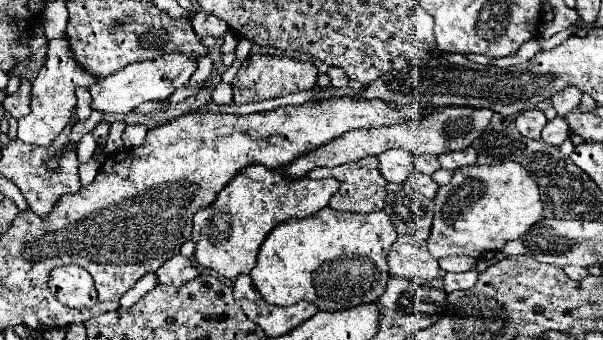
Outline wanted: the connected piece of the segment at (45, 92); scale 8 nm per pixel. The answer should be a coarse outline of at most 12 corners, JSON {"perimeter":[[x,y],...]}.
{"perimeter":[[50,40],[18,138],[52,146],[74,116],[74,88],[96,82]]}

